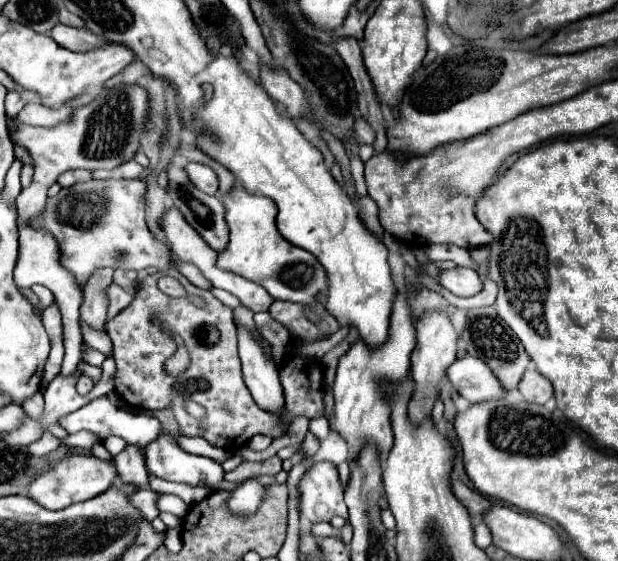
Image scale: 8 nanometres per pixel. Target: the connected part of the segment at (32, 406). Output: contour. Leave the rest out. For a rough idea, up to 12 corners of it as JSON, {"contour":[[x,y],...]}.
{"contour":[[42,391],[24,399],[22,409],[30,417],[40,417],[44,409]]}

